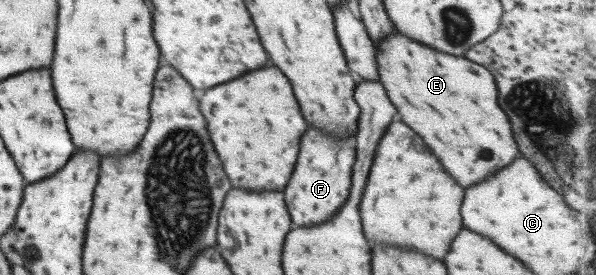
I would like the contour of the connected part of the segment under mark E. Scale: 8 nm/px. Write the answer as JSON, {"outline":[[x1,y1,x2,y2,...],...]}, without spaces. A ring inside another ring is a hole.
{"outline":[[391,30,387,38,374,47,377,75,389,102,395,107,396,117,405,122,427,144,443,170,465,190,477,182,487,180,491,174,503,170,517,158,517,144,511,136,509,119,497,102,497,87,493,75,483,66,465,60,464,56,451,56,423,46]]}

